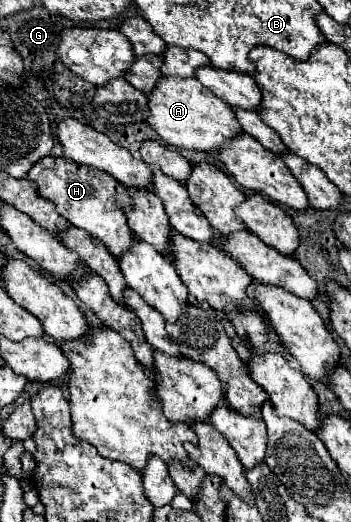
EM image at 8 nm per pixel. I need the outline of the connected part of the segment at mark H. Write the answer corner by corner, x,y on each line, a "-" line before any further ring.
43,157
29,169
27,177
39,185
39,193
57,205
59,215
63,215
71,225
89,231
95,239
99,239
111,255
119,257
133,243
133,233
127,227
127,219
123,207
131,203
127,189
115,181
105,171
95,167
79,165
75,161
67,161
65,157

